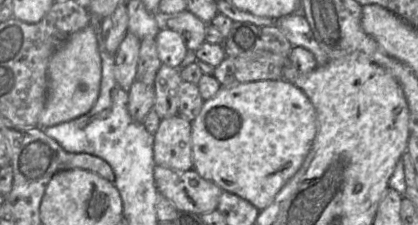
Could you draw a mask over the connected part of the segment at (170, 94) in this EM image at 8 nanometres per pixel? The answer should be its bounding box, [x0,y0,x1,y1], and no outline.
[153,64,182,119]

